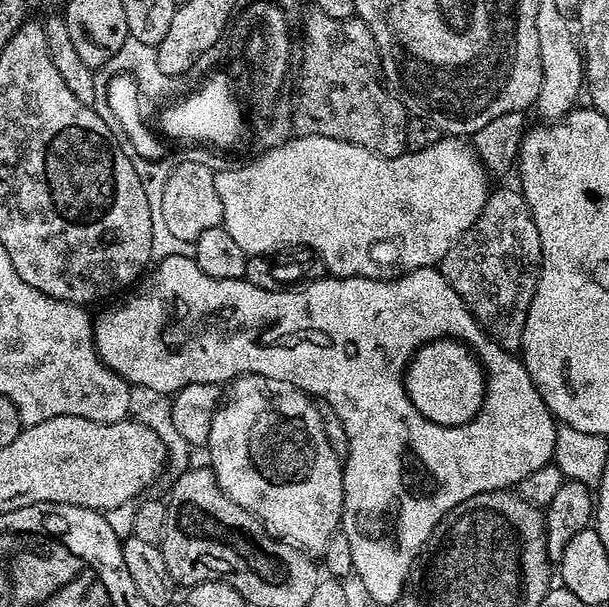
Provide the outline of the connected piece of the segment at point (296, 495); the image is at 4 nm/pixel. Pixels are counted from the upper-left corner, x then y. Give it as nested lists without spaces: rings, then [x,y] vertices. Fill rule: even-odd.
[[[243,374],[230,383],[229,389],[231,391],[228,394],[226,391],[219,409],[213,416],[205,447],[205,453],[211,457],[209,468],[214,472],[219,487],[225,492],[225,496],[229,496],[229,500],[233,500],[233,504],[241,504],[241,508],[245,508],[245,512],[249,512],[254,518],[258,518],[263,523],[264,530],[272,538],[278,538],[280,542],[289,542],[308,555],[322,555],[330,538],[340,529],[343,520],[343,468],[341,459],[335,455],[333,448],[329,448],[329,440],[325,440],[325,428],[321,428],[323,418],[319,414],[318,405],[313,401],[312,395],[306,394],[303,390],[298,390],[296,386],[289,384],[285,378]]]

